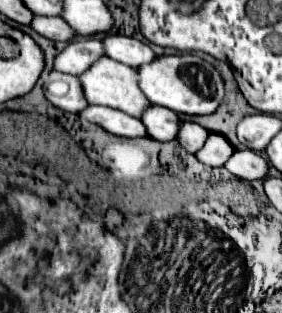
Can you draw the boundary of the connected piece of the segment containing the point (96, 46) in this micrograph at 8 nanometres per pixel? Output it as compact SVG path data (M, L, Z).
M92 37L70 43L54 61L54 69L70 75L82 75L100 57L104 57L104 45Z

